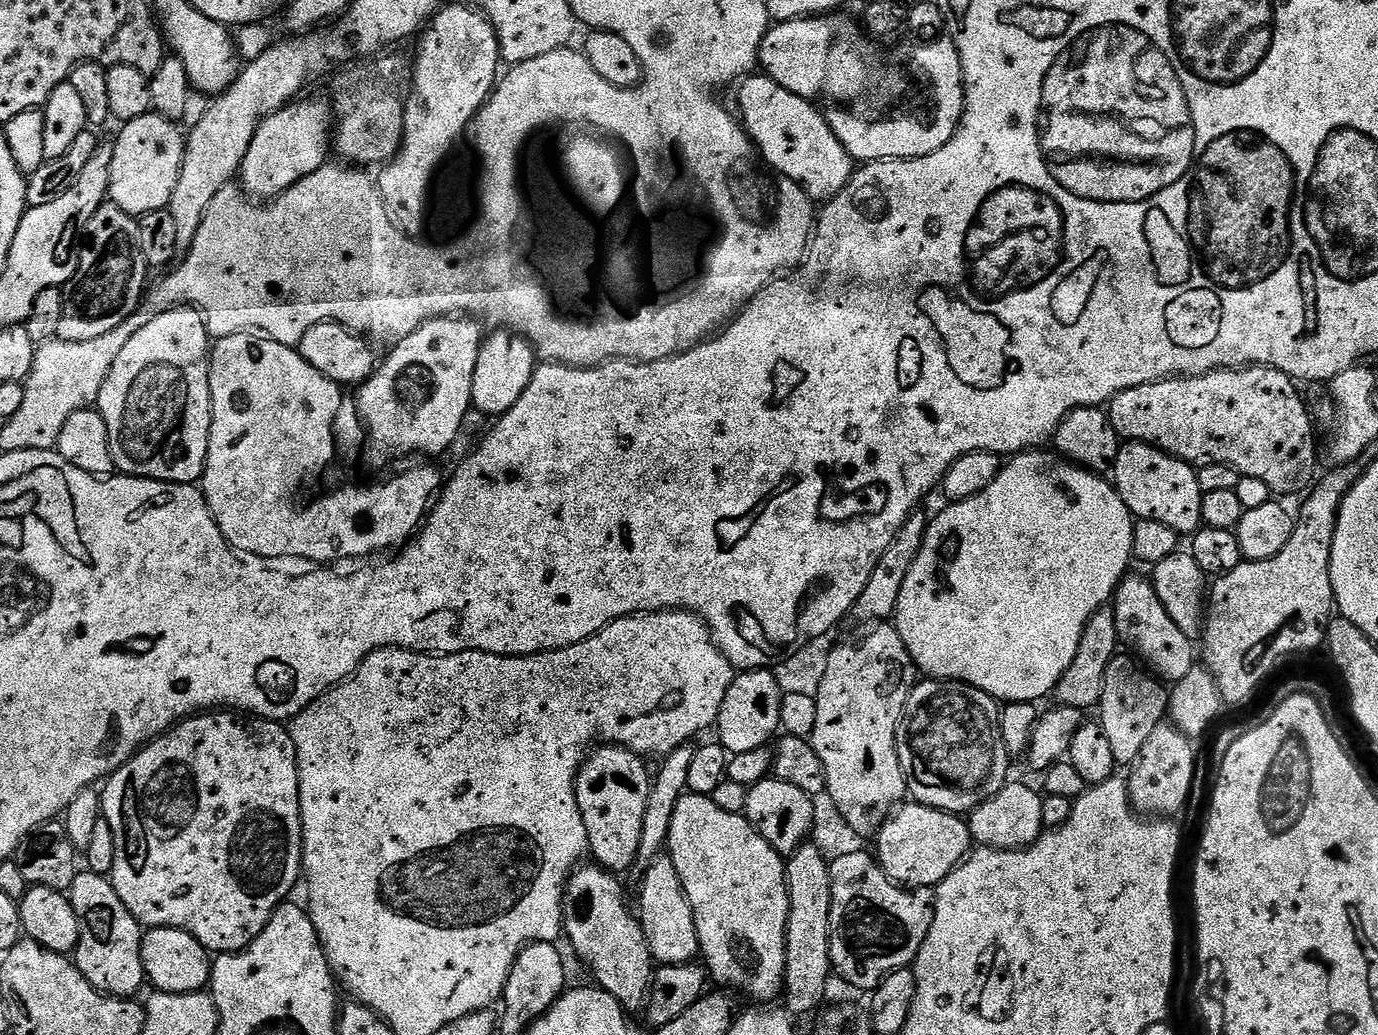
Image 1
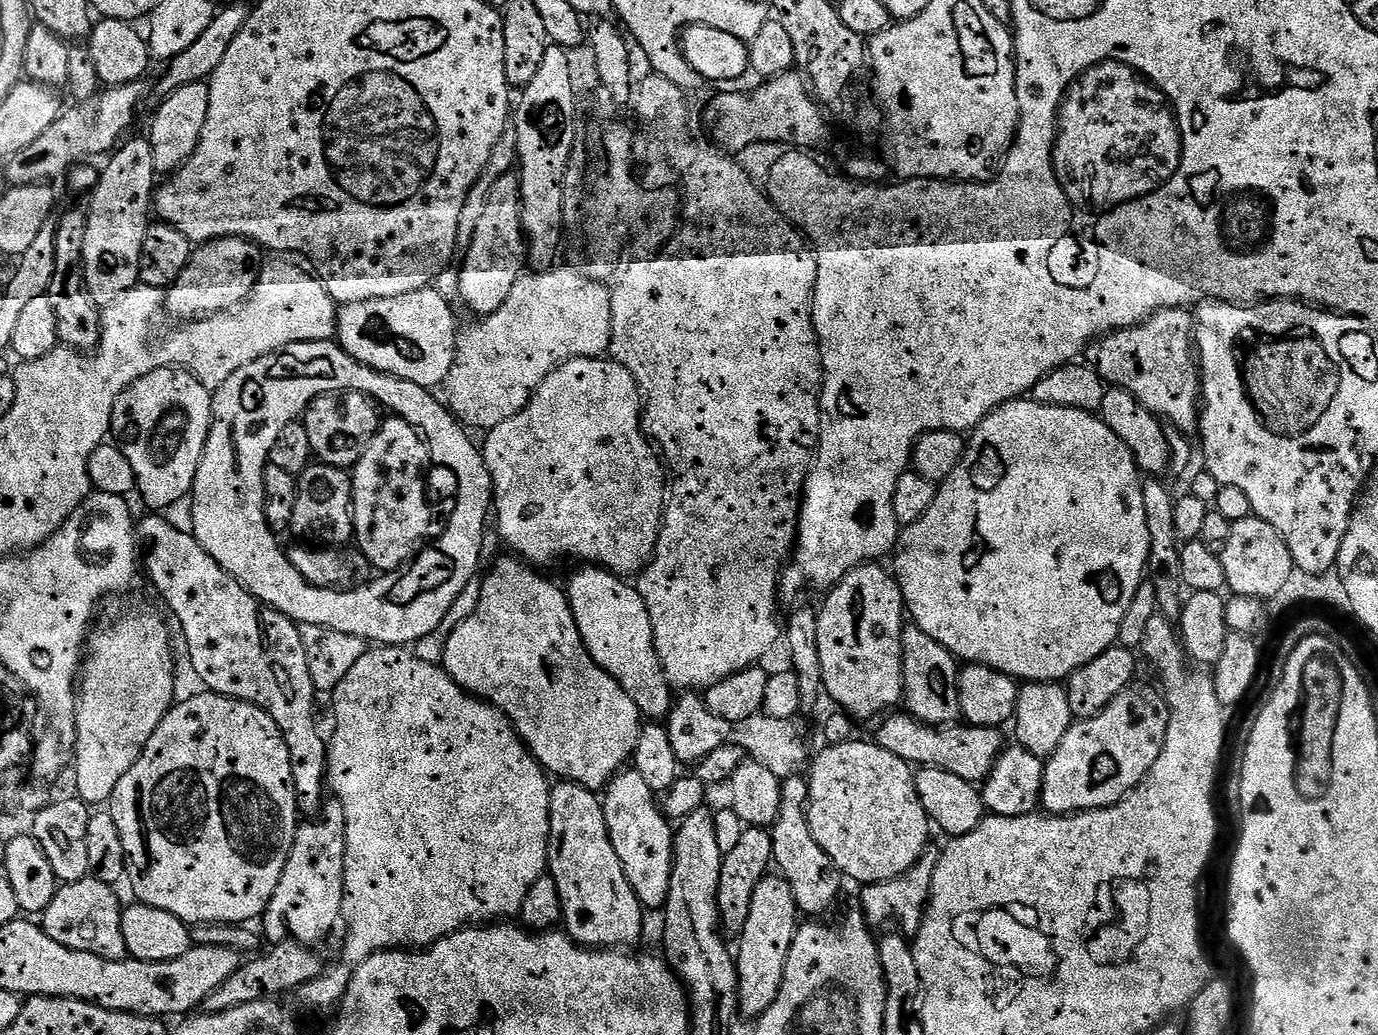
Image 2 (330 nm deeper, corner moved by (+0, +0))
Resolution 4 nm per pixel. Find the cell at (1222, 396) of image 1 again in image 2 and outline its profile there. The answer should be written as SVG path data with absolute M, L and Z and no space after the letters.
M1164 308L1141 324L1093 340L1086 360L1105 385L1134 394L1165 425L1185 434L1197 431L1202 403L1200 370L1194 351L1194 316L1188 308Z

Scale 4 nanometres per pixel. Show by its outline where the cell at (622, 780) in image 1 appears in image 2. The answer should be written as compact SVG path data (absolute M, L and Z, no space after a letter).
M505 555L505 560L500 560L488 572L488 577L484 580L484 585L480 588L480 597L476 600L476 605L472 608L472 613L453 630L448 636L448 641L444 644L444 660L442 667L448 673L450 679L465 692L478 696L482 700L487 700L495 708L500 709L508 721L512 723L520 739L524 741L528 751L533 758L540 763L545 773L559 778L561 781L573 780L575 784L581 784L584 788L589 788L591 792L599 793L608 787L608 784L616 777L617 772L621 771L631 761L634 750L638 746L638 738L642 727L642 717L638 706L626 690L611 677L606 670L595 664L594 658L587 652L584 645L582 634L579 633L578 626L575 625L574 614L563 587L551 584L544 576L539 576L535 567L529 566L525 561L515 555Z

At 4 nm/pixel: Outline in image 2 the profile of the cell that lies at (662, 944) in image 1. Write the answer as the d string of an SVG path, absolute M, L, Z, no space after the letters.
M621 770L603 789L602 803L614 854L618 854L618 862L622 862L622 870L634 894L645 909L663 909L670 894L674 828L658 803L657 793L646 786L642 774L634 770Z

